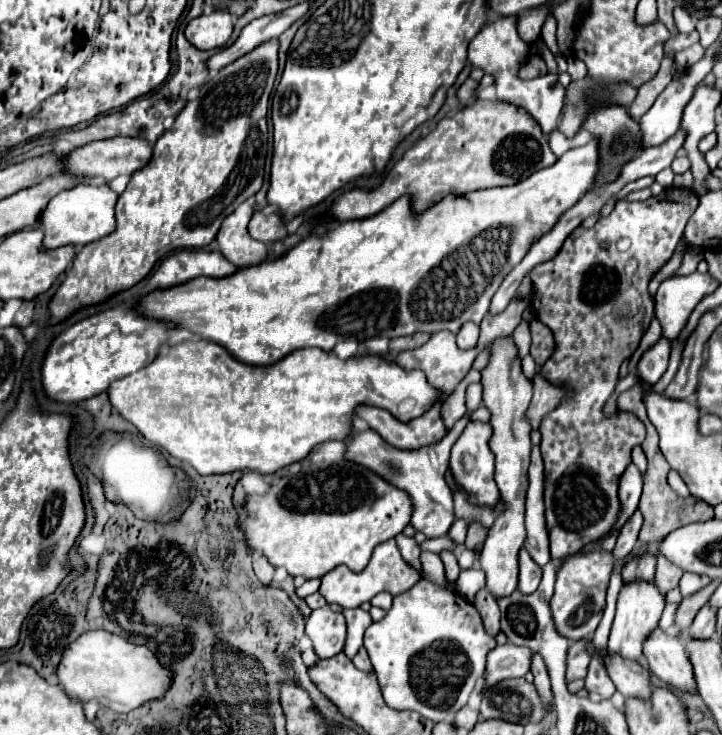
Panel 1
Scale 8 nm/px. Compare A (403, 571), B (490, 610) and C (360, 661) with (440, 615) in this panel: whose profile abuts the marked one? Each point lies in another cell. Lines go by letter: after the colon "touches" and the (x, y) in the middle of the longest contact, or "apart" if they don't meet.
A: touches (409, 588)
B: touches (481, 620)
C: touches (369, 658)

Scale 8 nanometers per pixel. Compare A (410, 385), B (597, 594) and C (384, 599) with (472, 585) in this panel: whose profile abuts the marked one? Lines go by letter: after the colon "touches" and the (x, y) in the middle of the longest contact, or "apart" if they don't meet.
A: apart
B: apart
C: apart

